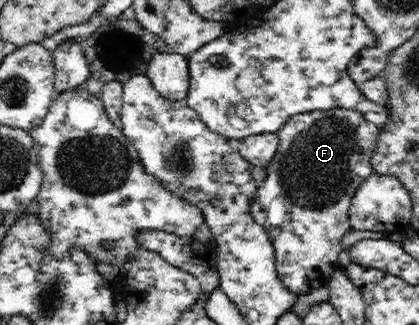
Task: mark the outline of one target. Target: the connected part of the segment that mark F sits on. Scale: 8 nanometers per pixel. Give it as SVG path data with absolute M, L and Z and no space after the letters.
M330 109L297 114L278 132L279 147L267 167L267 176L250 205L250 215L268 233L275 250L276 270L283 286L296 296L328 287L331 274L341 265L338 253L340 240L351 230L349 208L358 188L373 173L372 155L380 128L367 121L361 112L352 109Z

